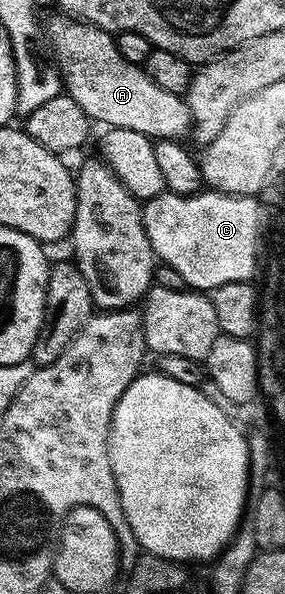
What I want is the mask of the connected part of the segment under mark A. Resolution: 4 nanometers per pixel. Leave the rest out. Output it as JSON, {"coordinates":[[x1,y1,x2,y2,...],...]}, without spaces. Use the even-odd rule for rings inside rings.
{"coordinates":[[56,16,43,25,47,49,61,74,64,92,83,107,90,122,139,131,139,135,162,141,190,136,193,120,182,94,163,91,142,66,127,63,119,55,114,34,75,17]]}

